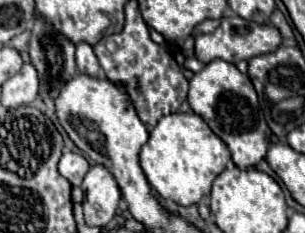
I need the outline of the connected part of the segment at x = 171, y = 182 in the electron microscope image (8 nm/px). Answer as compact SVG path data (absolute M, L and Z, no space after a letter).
M172 113L162 117L150 131L150 139L140 151L140 167L150 187L162 199L172 199L184 207L196 205L204 195L210 195L212 181L224 171L228 161L228 147L196 113Z

